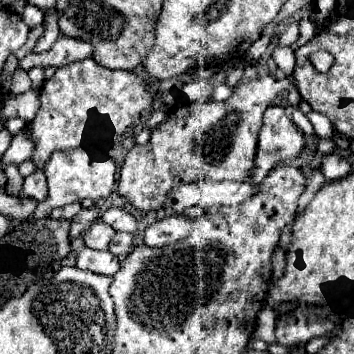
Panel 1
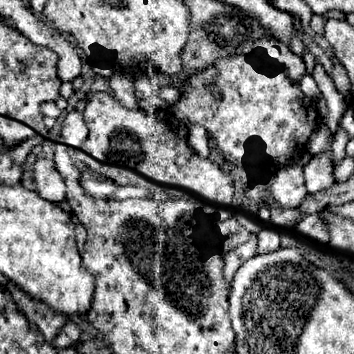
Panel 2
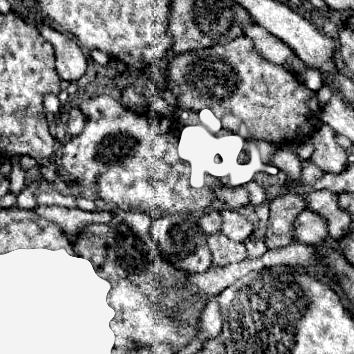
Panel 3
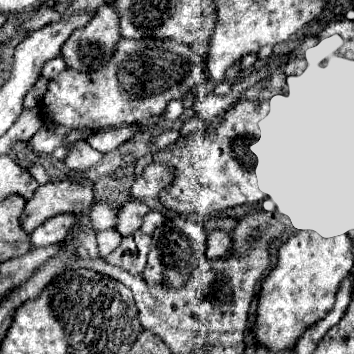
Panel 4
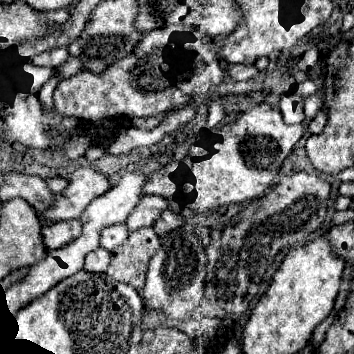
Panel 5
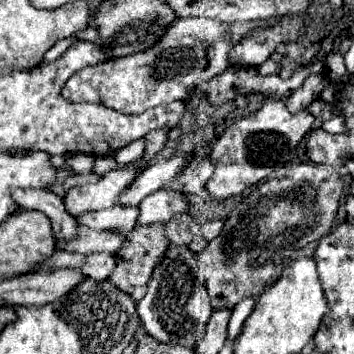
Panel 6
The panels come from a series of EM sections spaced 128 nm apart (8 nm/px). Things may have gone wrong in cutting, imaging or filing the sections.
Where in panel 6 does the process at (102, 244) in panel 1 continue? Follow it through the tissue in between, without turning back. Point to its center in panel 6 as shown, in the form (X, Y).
(162, 206)

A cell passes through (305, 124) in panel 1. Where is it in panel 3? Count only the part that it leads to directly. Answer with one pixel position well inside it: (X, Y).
(17, 174)

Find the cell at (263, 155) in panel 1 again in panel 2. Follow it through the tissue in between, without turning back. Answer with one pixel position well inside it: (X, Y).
(73, 132)

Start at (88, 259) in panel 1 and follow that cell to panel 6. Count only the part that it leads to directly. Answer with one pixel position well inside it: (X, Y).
(122, 220)

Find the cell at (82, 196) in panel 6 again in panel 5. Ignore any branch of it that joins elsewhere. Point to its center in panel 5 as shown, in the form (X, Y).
(87, 185)

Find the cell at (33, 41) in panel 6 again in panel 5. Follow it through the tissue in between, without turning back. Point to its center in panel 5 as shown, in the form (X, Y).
(5, 25)

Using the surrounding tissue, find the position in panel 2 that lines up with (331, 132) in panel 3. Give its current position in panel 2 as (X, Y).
(327, 141)

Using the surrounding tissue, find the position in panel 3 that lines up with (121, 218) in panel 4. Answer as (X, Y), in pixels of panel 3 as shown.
(232, 218)

